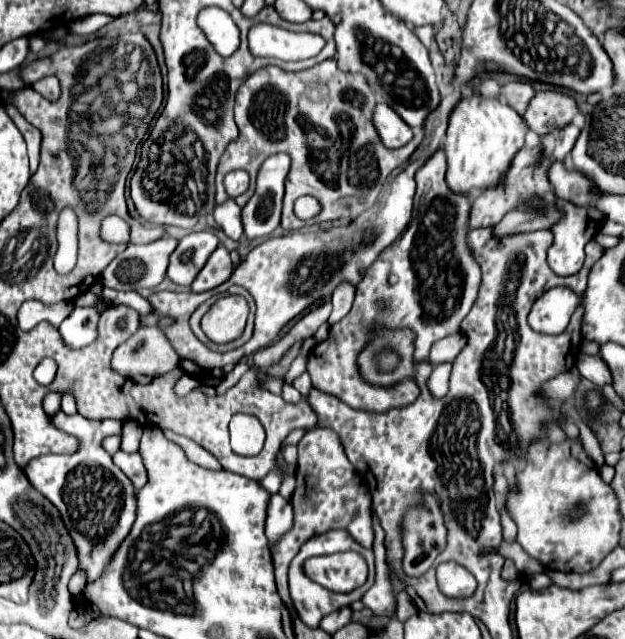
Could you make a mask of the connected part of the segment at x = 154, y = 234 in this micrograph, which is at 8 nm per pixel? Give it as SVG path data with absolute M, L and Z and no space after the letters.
M135 219L127 221L131 225L131 243L151 243L165 237L165 229L157 225L143 225Z

